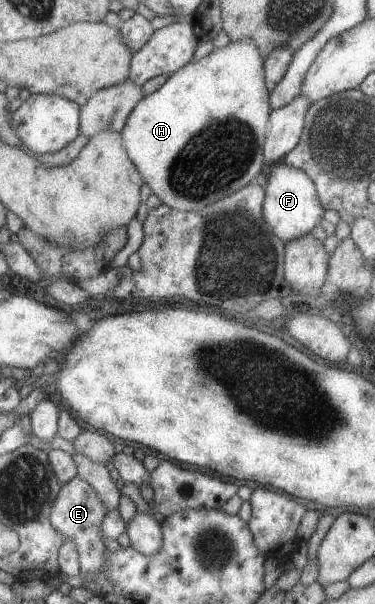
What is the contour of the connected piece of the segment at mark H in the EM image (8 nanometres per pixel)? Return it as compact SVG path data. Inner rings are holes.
M238 39L230 41L227 46L214 49L207 56L200 60L190 61L180 70L167 77L166 82L159 86L152 94L146 95L140 99L140 102L134 107L134 110L128 115L124 128L121 130L122 140L125 151L130 160L136 165L140 172L143 182L148 184L152 193L156 194L164 205L171 206L173 209L181 211L201 211L205 206L227 197L229 194L240 190L248 183L253 182L260 172L265 170L265 156L263 155L263 146L266 133L269 131L269 116L271 106L269 103L270 90L265 81L264 70L265 58L262 56L257 46L248 39Z

